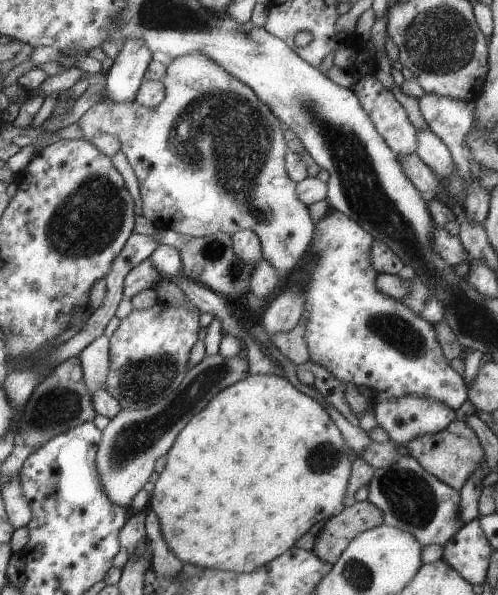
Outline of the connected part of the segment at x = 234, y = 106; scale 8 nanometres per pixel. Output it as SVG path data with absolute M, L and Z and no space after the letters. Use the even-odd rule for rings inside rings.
M191 52L177 56L167 65L160 81L165 85L166 94L157 106L146 107L137 104L136 100L95 103L77 121L82 138L89 141L101 133L119 138L121 150L139 180L143 216L157 228L175 230L191 237L217 232L233 235L241 229L253 230L260 237L264 259L279 270L279 287L283 286L302 263L316 230L309 206L301 202L296 192L297 183L289 178L285 166L289 150L283 123L252 87L205 54Z

